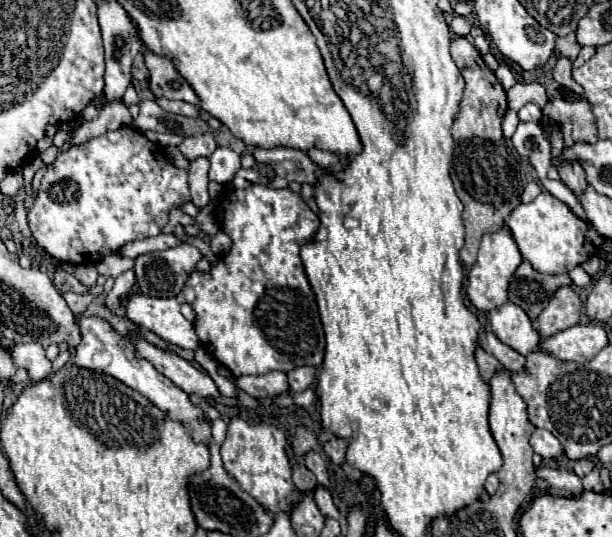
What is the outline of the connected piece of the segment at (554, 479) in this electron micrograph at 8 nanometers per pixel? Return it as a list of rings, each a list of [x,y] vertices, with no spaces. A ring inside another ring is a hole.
[[[541,465],[536,468],[536,476],[548,483],[549,493],[553,496],[577,497],[583,492],[582,479],[573,471]]]

